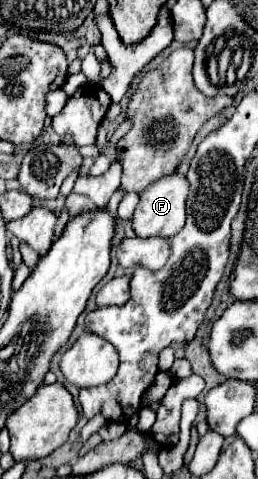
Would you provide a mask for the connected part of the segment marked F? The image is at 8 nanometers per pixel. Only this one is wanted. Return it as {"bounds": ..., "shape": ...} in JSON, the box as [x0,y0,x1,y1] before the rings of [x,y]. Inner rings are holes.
{"bounds":[133,173,189,237],"shape":[[[171,173],[161,177],[159,181],[151,183],[149,189],[141,193],[141,201],[135,209],[133,215],[133,229],[139,237],[151,237],[151,235],[161,235],[161,237],[173,237],[177,235],[183,225],[185,225],[185,207],[187,207],[187,195],[189,195],[189,181],[181,173]]]}

